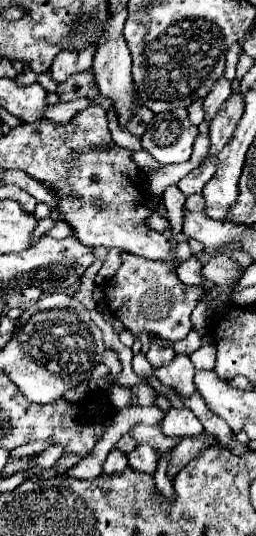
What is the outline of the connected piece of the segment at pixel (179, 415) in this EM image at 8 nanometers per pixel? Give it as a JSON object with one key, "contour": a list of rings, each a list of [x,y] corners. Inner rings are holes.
{"contour":[[[182,407],[182,409],[170,409],[166,413],[166,417],[160,421],[160,429],[166,435],[182,435],[182,437],[186,437],[186,435],[198,435],[198,433],[204,431],[202,423],[186,407]]]}

